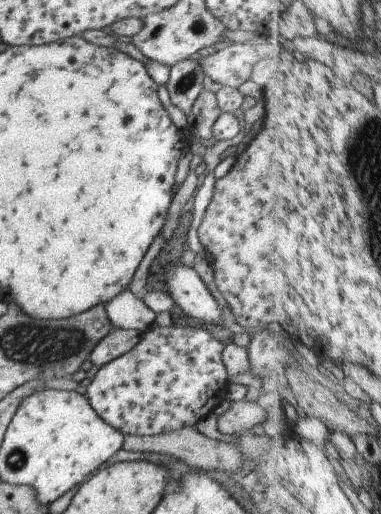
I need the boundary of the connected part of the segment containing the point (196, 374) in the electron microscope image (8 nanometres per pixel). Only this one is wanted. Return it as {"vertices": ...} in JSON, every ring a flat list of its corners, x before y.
{"vertices":[[152,324,140,333,140,337,133,349,99,367,85,385,87,403,109,427,117,429,122,435,151,437,171,433,194,427,226,398,225,362,221,357,223,345,205,328]]}

